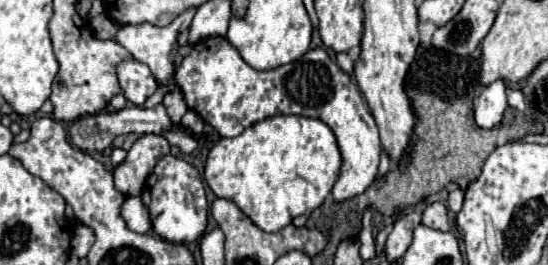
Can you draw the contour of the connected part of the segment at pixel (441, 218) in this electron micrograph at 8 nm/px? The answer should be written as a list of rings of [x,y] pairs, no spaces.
[[[433,202],[423,210],[423,224],[429,228],[437,228],[447,232],[449,230],[449,218],[447,218],[447,208],[441,202]]]

